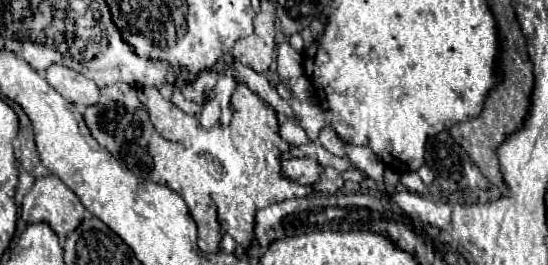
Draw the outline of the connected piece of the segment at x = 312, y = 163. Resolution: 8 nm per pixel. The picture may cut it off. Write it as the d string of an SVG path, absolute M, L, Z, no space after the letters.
M296 157L280 163L282 177L298 185L314 185L322 177L322 165L314 157Z

